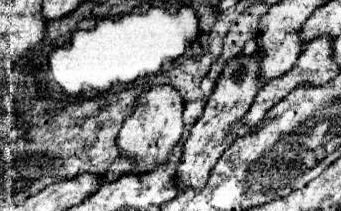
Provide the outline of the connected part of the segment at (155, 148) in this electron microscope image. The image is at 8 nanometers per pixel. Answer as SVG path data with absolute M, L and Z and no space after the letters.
M155 85L149 91L139 95L139 103L135 105L135 111L125 119L125 123L119 131L117 145L123 153L137 159L137 163L139 163L137 173L145 173L167 161L171 149L181 139L183 127L185 127L183 99L181 99L179 91L175 91L175 87L171 87L171 85Z

